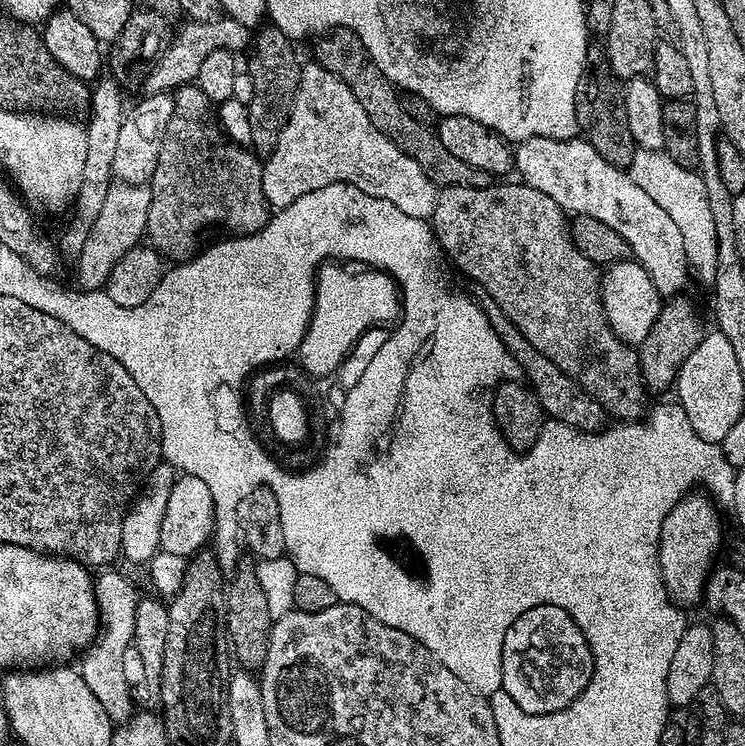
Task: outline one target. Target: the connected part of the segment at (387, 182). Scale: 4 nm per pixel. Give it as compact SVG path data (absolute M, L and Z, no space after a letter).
M309 62L300 70L300 81L287 124L278 135L277 144L263 161L262 194L266 194L269 209L279 210L290 206L290 202L298 202L302 194L310 194L310 190L322 190L322 186L331 184L349 184L358 186L366 194L374 194L374 198L382 198L390 202L390 206L398 206L402 214L410 214L410 218L428 220L434 214L438 186L426 178L422 166L410 158L374 122L370 122L370 114L362 110L362 102L354 98L354 90L338 78L338 74L330 74L322 65Z

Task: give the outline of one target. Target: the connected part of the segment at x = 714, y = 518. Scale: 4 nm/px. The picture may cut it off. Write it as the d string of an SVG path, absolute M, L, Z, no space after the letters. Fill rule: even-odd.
M689 494L678 501L670 514L666 514L660 531L657 556L662 582L666 586L668 597L677 606L701 603L704 586L713 567L712 559L719 554L720 543L724 540L724 532L720 529L720 516L716 513L717 505L707 495L696 495Z

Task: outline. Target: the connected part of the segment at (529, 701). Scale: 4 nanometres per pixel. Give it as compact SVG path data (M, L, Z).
M538 605L522 614L505 634L502 645L502 692L514 698L514 702L526 710L526 714L550 714L570 706L592 677L594 661L592 651L574 618L562 610L562 606Z

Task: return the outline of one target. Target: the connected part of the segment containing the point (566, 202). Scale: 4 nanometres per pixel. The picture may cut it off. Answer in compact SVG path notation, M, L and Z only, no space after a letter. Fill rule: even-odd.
M535 136L529 140L521 140L514 148L514 172L523 183L532 188L542 190L542 194L554 198L558 206L568 214L583 214L590 218L598 218L598 222L606 222L610 230L620 234L628 243L628 251L633 261L639 262L646 270L650 282L660 291L661 297L672 298L688 284L690 269L686 258L685 243L681 231L673 223L665 210L653 201L632 181L631 175L623 167L616 167L598 154L590 141L585 138L571 140L555 140Z

